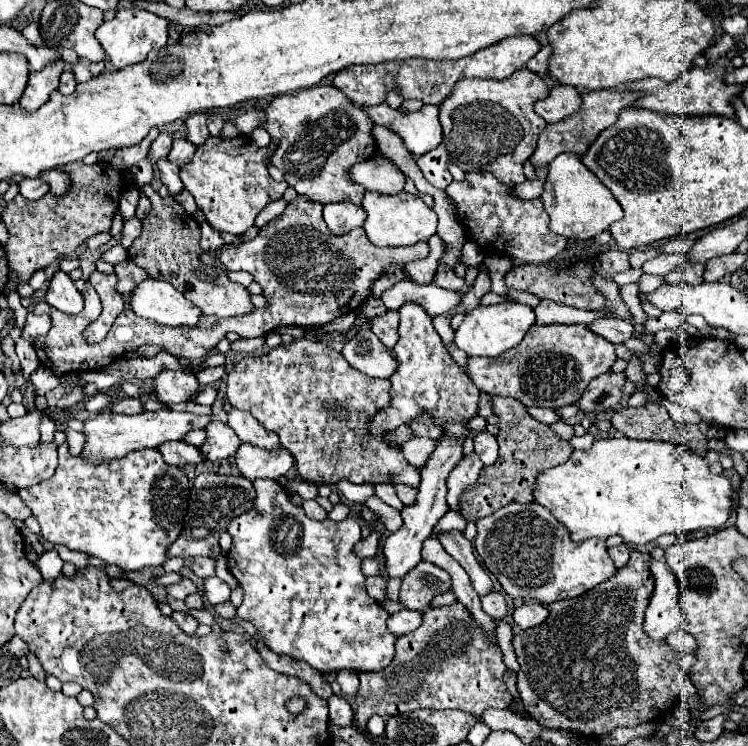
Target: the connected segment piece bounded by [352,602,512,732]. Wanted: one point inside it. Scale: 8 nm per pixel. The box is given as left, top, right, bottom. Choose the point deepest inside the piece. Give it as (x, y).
(444, 664)

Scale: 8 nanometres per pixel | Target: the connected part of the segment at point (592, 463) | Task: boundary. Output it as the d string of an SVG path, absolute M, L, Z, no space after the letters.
M624 436L594 440L588 450L574 450L570 458L554 468L548 468L536 476L534 500L548 508L550 514L570 530L574 542L582 542L594 536L620 536L626 544L650 544L662 534L686 534L700 528L720 528L728 520L732 506L730 480L716 476L708 470L708 462L686 448L652 442L630 440Z

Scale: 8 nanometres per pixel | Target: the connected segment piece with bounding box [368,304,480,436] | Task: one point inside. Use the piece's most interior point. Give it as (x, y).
(427, 380)

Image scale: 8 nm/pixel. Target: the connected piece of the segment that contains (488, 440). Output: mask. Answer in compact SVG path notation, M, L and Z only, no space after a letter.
M480 432L474 438L474 452L480 456L484 464L494 464L498 458L498 442L490 432Z

